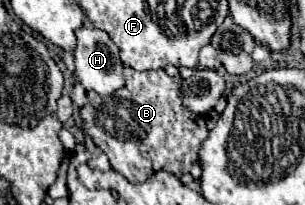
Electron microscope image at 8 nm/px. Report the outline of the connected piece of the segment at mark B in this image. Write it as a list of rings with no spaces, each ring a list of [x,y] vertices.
[[[124,65],[124,87],[120,91],[108,97],[100,97],[98,93],[88,91],[88,103],[80,109],[82,129],[108,155],[110,165],[132,183],[144,183],[158,169],[168,169],[180,177],[188,173],[190,167],[198,161],[200,147],[208,139],[206,117],[188,113],[188,109],[184,109],[180,101],[180,81],[180,77],[166,75],[164,69],[138,73],[132,67]]]

